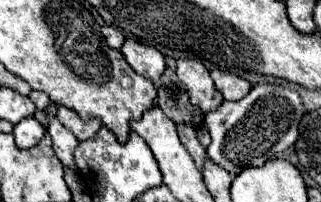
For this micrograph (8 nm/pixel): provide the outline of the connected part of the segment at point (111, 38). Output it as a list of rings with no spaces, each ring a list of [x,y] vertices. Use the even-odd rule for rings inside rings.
[[[103,26],[103,28],[101,28],[101,32],[103,32],[103,36],[105,36],[107,44],[109,44],[111,48],[115,48],[115,50],[119,50],[119,48],[121,48],[121,44],[125,42],[125,36],[123,36],[119,30],[111,28],[111,26]]]

